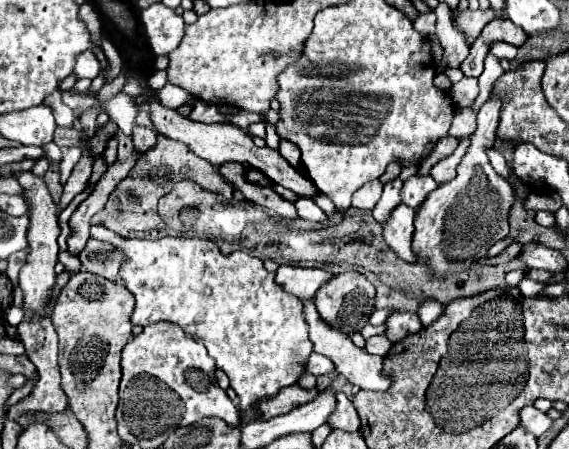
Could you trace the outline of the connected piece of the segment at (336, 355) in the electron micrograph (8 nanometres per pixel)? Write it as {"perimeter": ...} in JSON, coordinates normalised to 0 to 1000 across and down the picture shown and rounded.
{"perimeter":[[[541,670],[534,675],[534,702],[538,702],[538,719],[545,724],[545,759],[548,759],[548,768],[552,768],[552,786],[562,786],[562,791],[576,795],[576,800],[587,808],[591,831],[605,835],[619,857],[629,857],[633,866],[675,871],[675,866],[685,862],[685,844],[671,835],[671,800],[675,800],[675,795],[650,791],[650,786],[640,782],[640,777],[633,782],[633,777],[615,759],[615,751],[608,751],[608,746],[601,746],[598,737],[587,737],[583,728],[576,728],[576,724],[562,710],[562,702],[559,702],[559,693],[555,693],[555,684],[552,684],[548,670],[545,670],[545,675],[541,675]]]}

